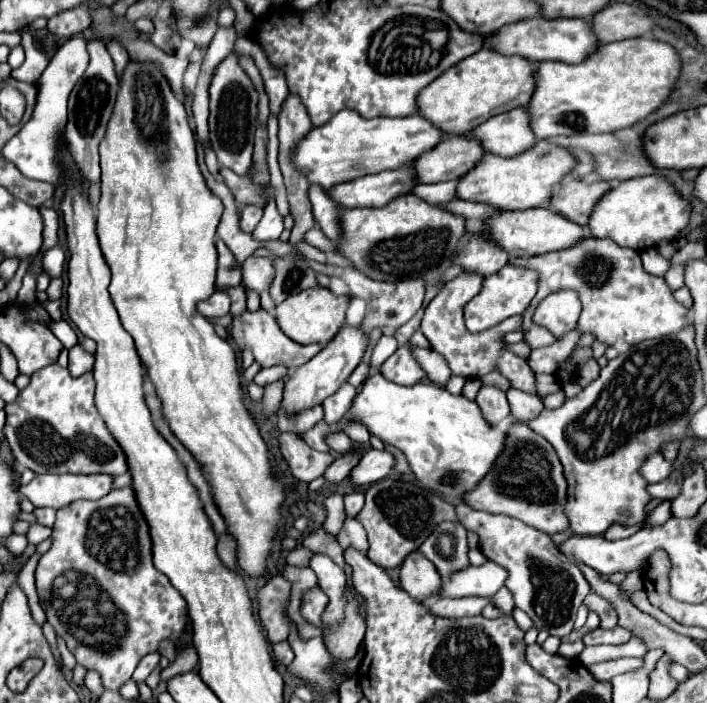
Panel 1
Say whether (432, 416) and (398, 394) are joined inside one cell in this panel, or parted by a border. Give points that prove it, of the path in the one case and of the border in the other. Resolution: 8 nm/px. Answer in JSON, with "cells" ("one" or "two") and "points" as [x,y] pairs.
{"cells":"one","points":[[402,410]]}

